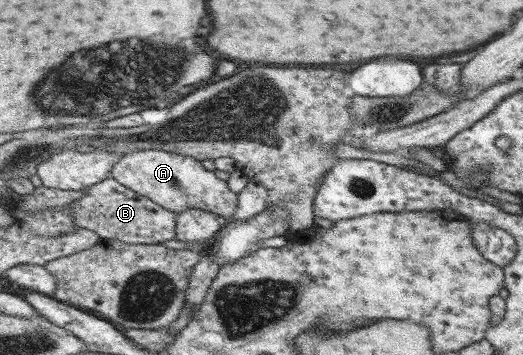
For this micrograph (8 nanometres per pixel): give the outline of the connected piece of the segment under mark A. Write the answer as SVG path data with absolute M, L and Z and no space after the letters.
M143 150L123 155L115 163L111 176L134 190L141 196L146 196L177 214L187 212L190 208L200 208L213 212L224 221L230 221L234 210L238 208L238 194L234 193L215 172L203 168L200 160L165 150Z

